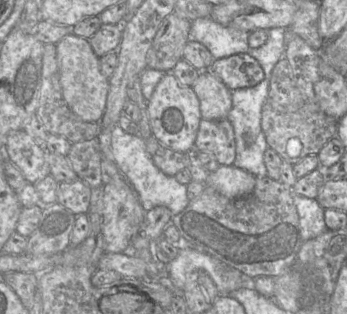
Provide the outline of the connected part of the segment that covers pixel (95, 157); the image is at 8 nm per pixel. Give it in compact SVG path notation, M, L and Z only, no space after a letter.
M97 138L72 143L66 157L79 180L85 182L93 190L103 186L101 149Z

